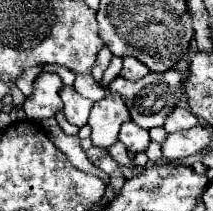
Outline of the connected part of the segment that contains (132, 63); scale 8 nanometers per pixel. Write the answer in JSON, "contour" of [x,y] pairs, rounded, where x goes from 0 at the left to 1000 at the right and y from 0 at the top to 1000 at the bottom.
{"contour":[[[592,270],[592,280],[582,280],[582,318],[573,318],[573,336],[563,336],[563,365],[610,374],[610,384],[648,384],[648,374],[667,374],[667,365],[695,355],[695,346],[704,346],[704,327],[676,318],[676,299],[657,299],[657,289],[629,280],[629,270]]]}

